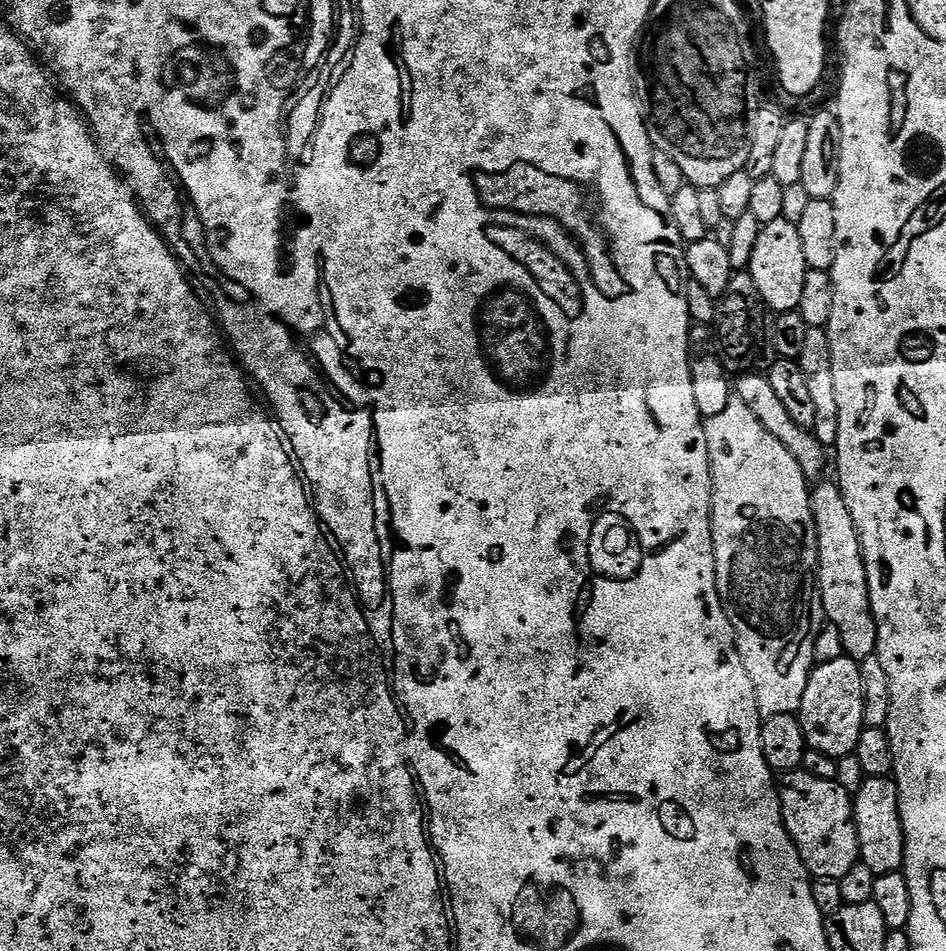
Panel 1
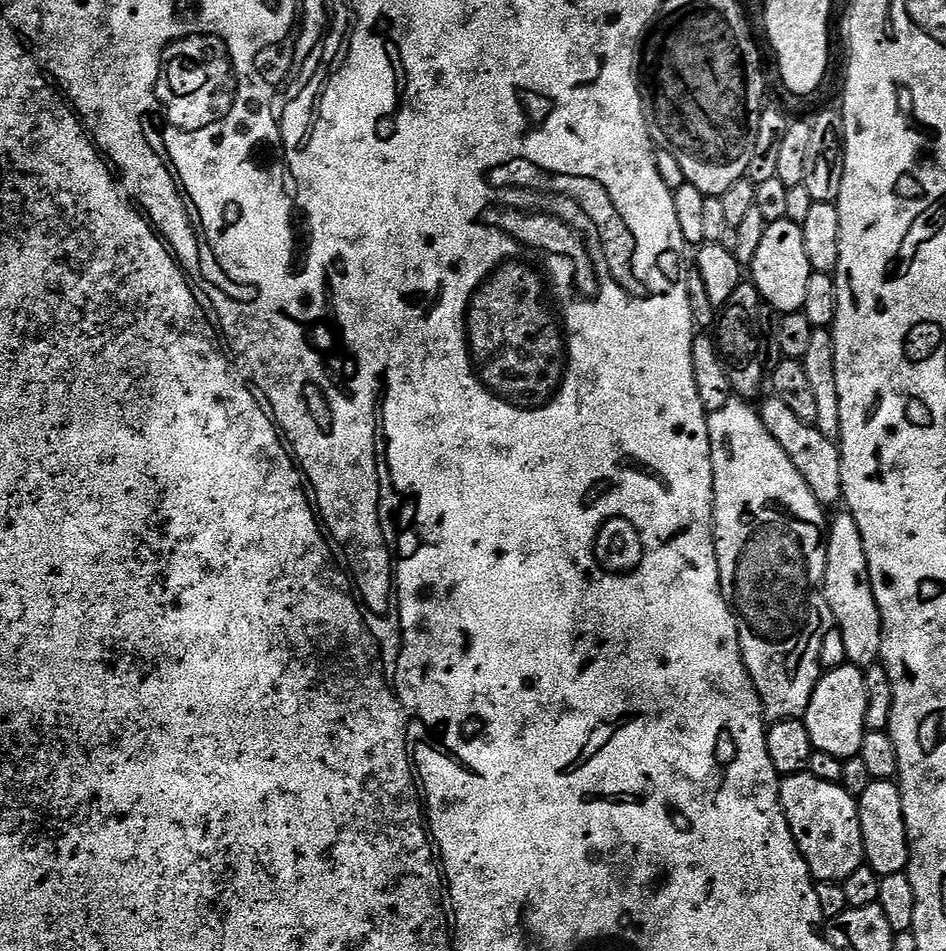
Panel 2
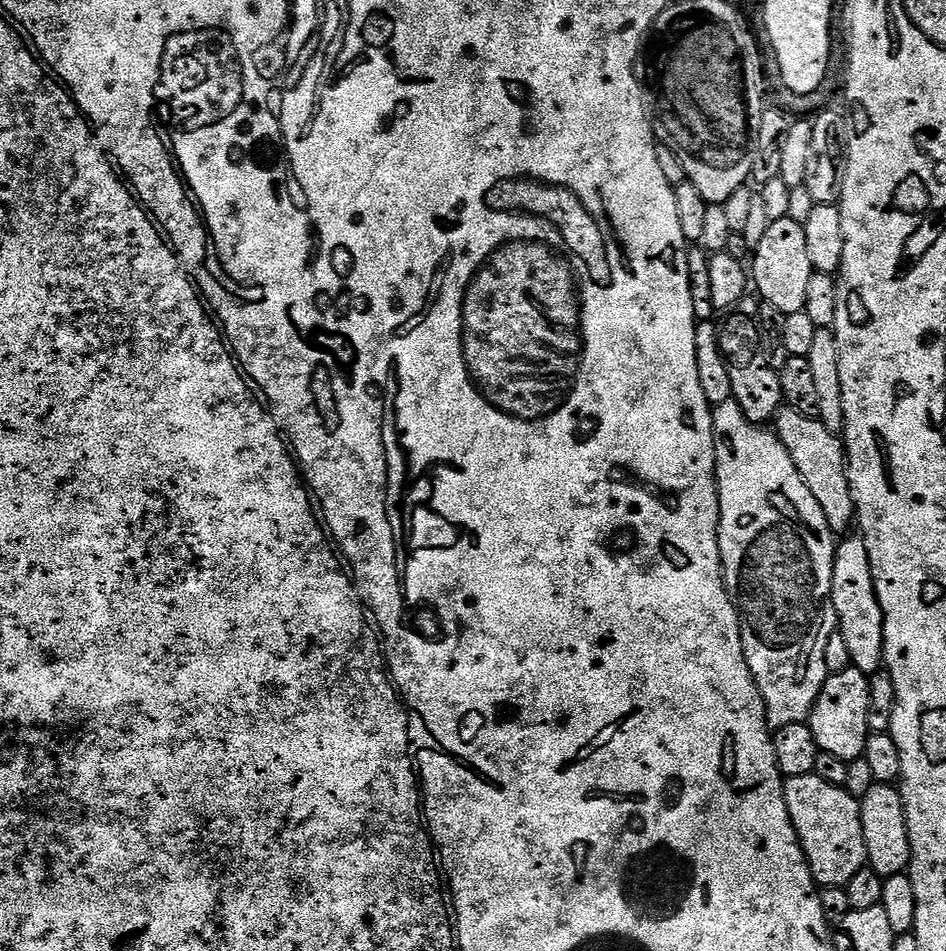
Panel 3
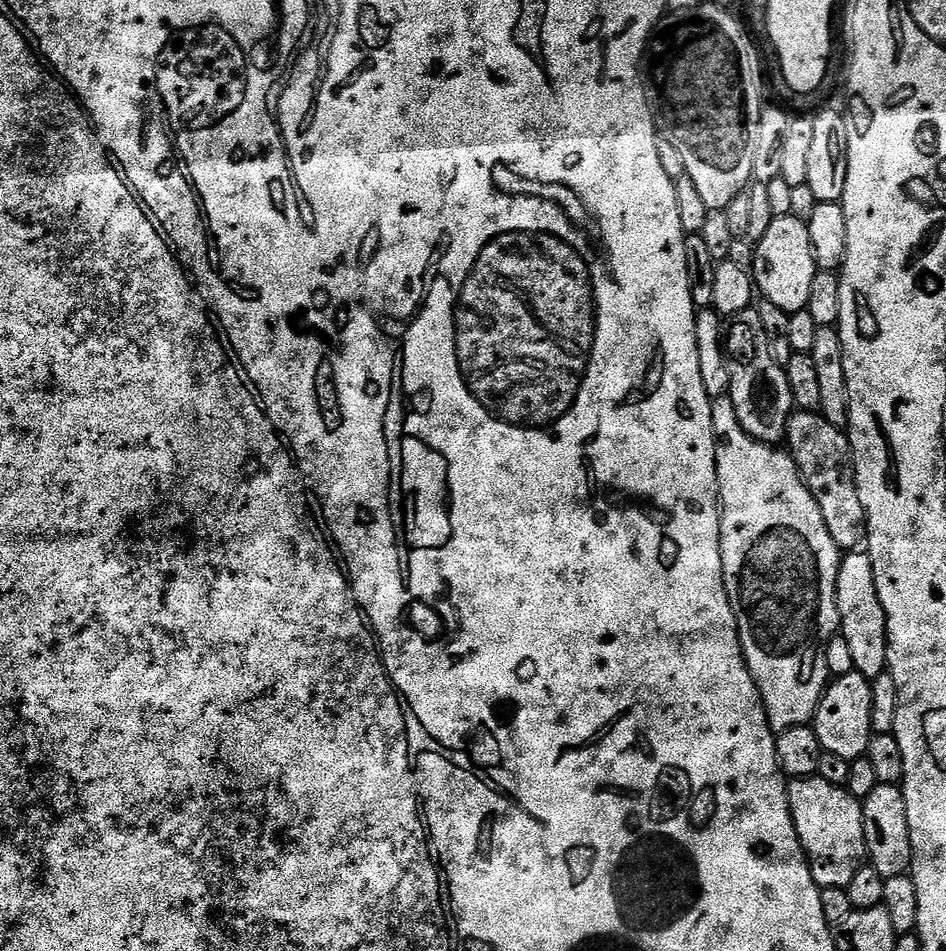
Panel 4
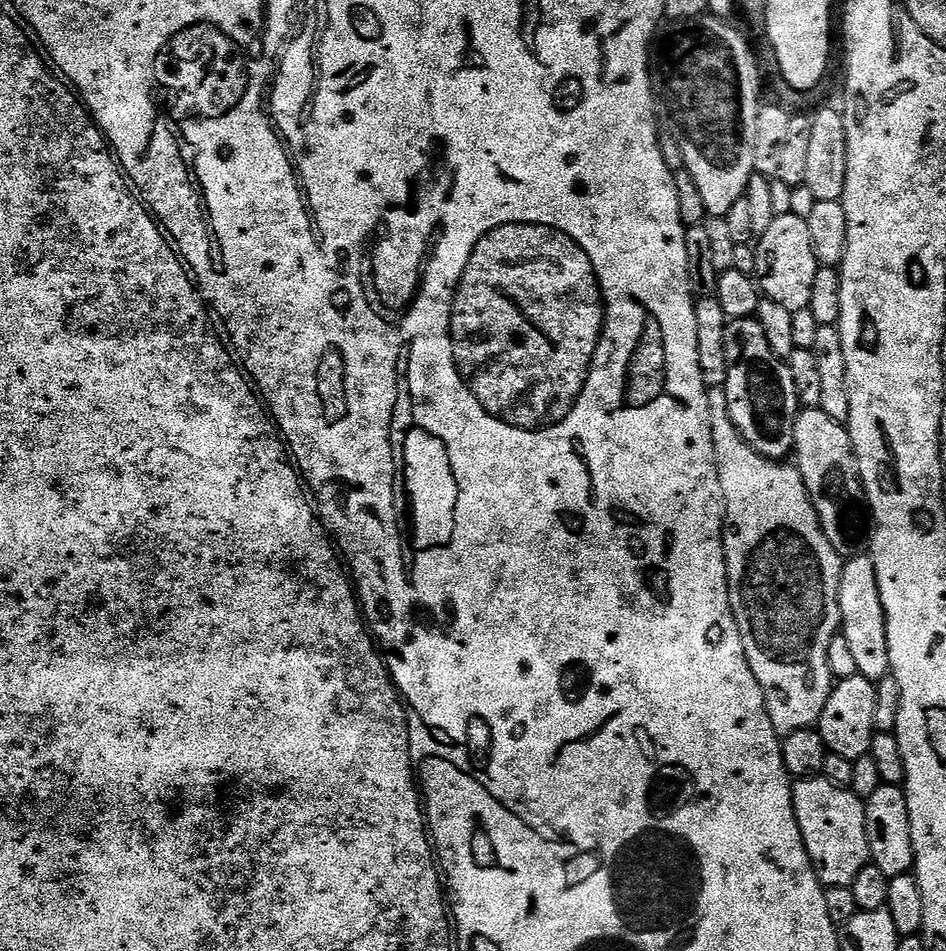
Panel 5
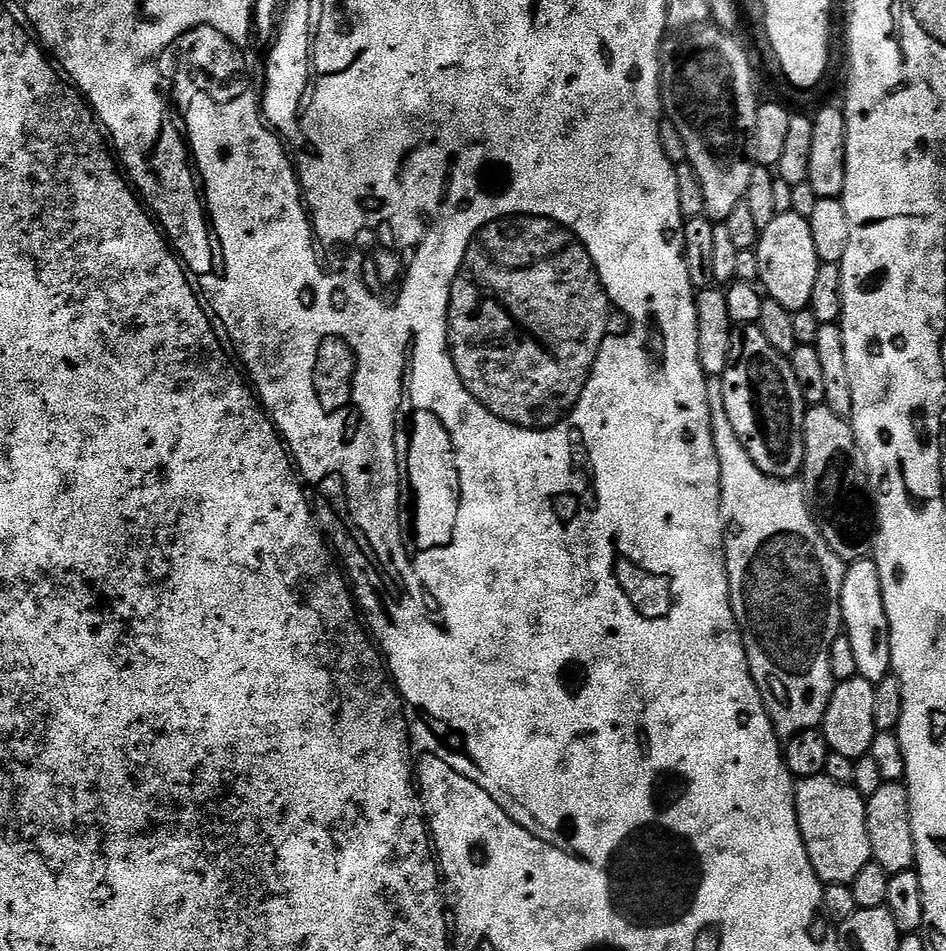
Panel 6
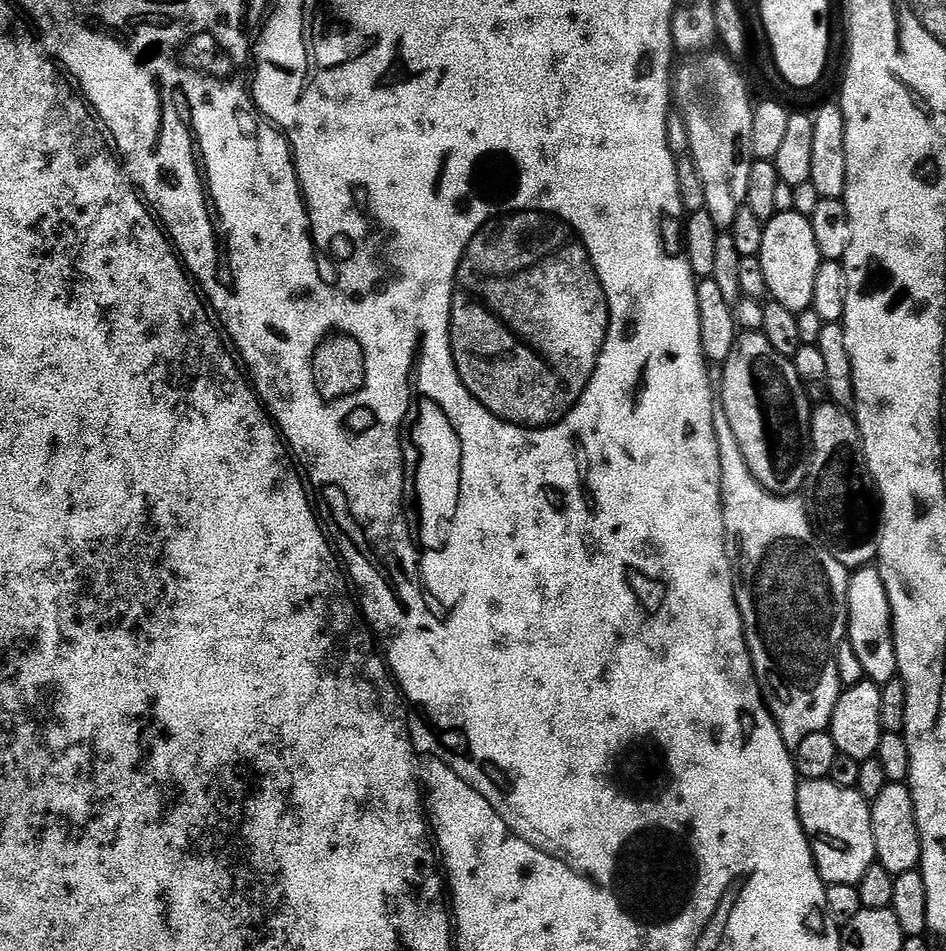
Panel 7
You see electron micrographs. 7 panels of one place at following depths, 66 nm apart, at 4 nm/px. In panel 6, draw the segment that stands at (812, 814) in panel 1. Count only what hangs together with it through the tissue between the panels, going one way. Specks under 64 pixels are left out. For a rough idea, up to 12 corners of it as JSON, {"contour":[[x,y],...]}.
{"contour":[[796,780],[796,817],[825,885],[873,863],[865,797]]}

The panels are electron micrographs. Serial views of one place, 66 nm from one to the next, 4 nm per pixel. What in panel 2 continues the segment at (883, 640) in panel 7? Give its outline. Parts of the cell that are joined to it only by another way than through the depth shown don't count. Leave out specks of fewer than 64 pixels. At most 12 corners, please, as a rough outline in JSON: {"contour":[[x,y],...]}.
{"contour":[[851,514],[826,532],[822,596],[847,663],[880,660],[880,611]]}

